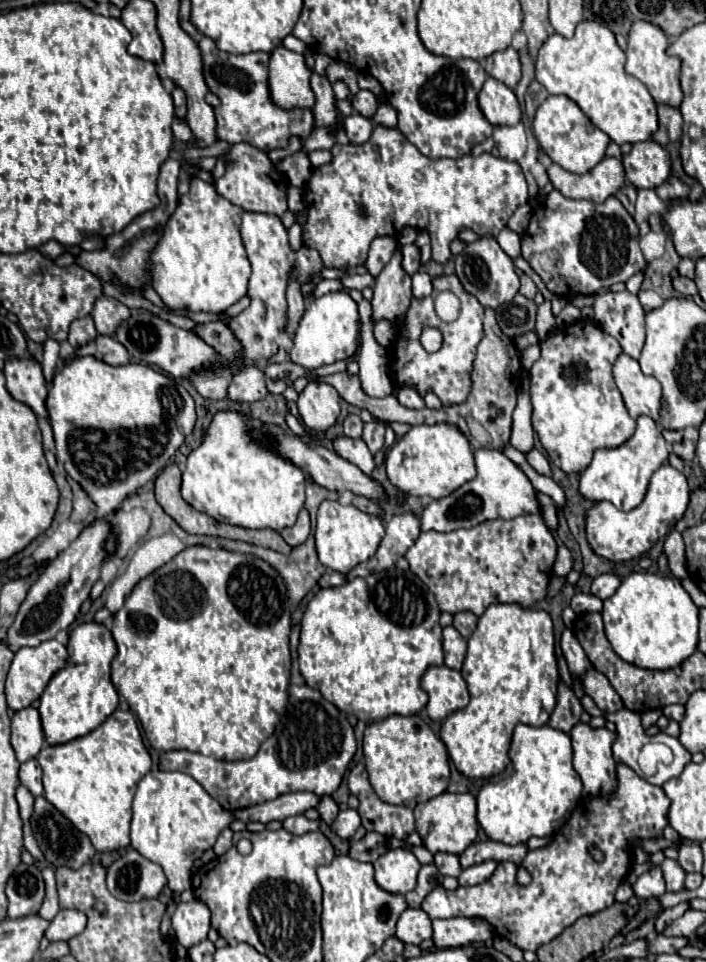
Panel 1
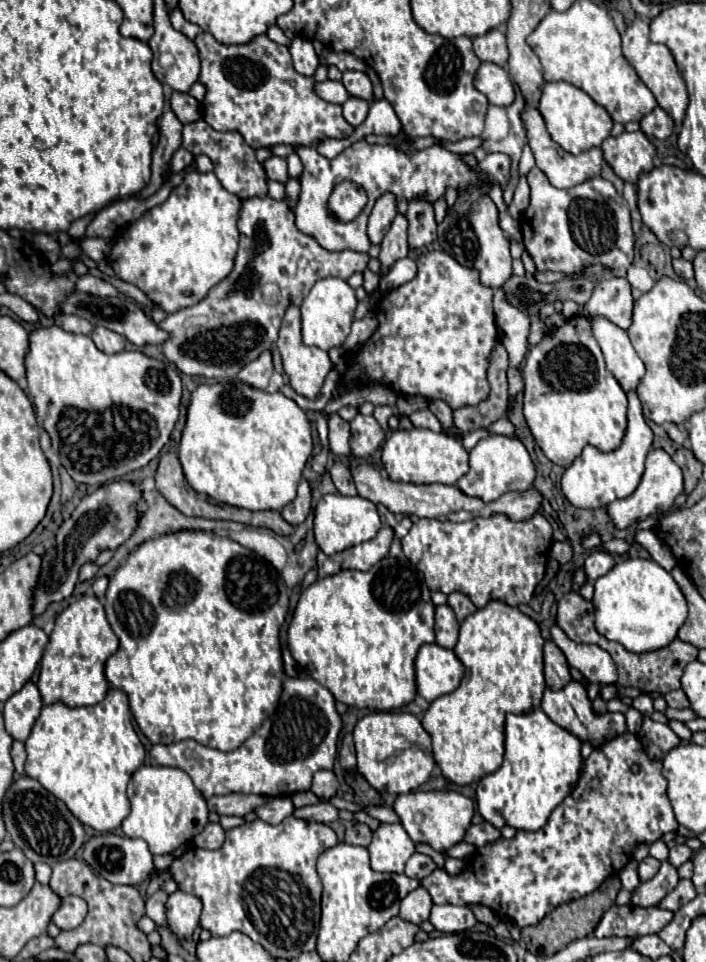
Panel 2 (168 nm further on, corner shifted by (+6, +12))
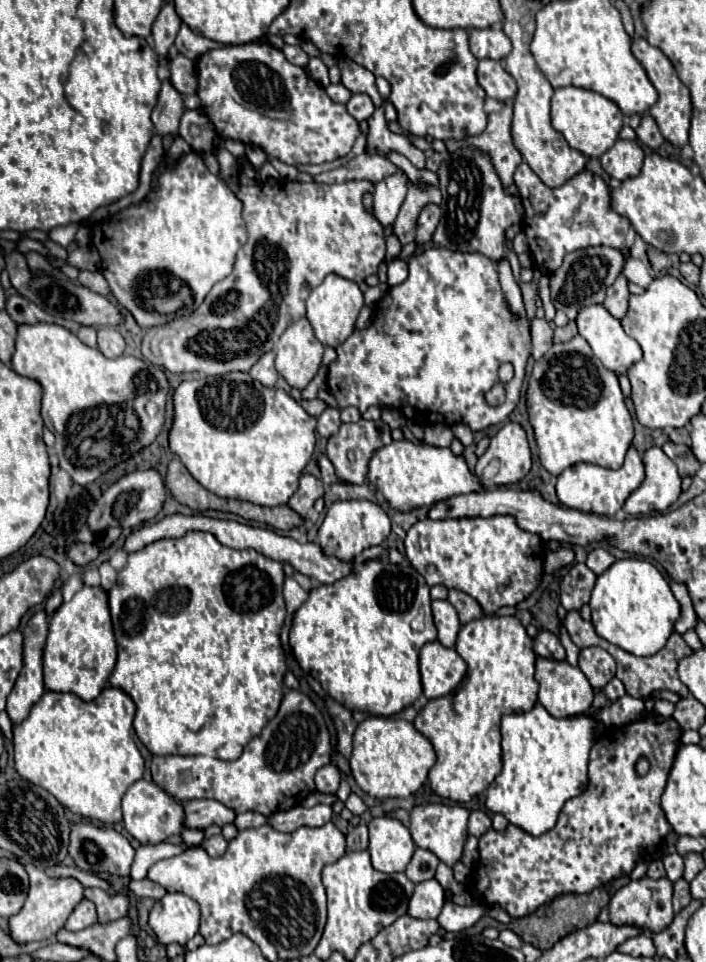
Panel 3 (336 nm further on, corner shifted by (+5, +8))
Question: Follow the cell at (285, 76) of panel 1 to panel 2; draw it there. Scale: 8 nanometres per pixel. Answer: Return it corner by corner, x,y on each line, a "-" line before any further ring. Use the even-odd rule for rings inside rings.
326,80
326,86
316,86
314,92
316,92
320,98
339,105
344,104
344,102
350,98
350,94
348,94
341,81

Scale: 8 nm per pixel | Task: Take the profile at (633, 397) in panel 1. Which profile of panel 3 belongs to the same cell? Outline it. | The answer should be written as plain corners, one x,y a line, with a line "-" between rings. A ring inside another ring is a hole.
593,304
593,306
585,306
579,310
577,318
575,318
575,324
579,328
579,334
589,342
589,346
593,348
593,354
601,360
601,364
605,368
609,368
611,372
615,374
621,374
621,372
627,372
627,368
641,360
641,348
637,346
637,342
625,334
621,322
617,318
613,318
609,314
609,310
603,306
603,304

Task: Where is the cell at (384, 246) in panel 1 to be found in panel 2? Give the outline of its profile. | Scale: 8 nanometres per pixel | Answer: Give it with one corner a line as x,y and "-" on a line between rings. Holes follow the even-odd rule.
384,194
384,198
376,200
376,206
374,206
370,220
368,220
368,238
372,244
382,242
382,238
388,232
396,214
398,214
396,212
396,200
392,198
392,194

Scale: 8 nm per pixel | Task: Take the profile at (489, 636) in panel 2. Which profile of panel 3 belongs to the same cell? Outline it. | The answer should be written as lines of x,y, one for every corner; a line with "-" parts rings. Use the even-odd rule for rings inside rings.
483,616
461,626
455,650
467,662
467,676
451,698
441,696
429,700
415,718
415,728
433,744
437,762
429,770
429,782
437,796
453,802
469,802
481,794
501,770
501,718
505,714
527,712
537,704
537,682
535,682
535,654
533,640
527,636
523,624
515,616

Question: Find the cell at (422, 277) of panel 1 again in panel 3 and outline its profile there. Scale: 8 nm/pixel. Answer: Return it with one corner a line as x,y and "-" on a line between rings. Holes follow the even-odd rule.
393,260
389,264
389,272
387,272
387,284
389,286
397,286
401,282
405,282
407,278
407,262
405,260

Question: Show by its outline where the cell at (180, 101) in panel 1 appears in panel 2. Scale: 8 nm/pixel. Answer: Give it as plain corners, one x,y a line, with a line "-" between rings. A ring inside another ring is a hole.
172,92
172,96
168,98
172,112
176,114
176,118
184,124
184,122
194,122
196,118
202,116
202,108
200,102
196,98
192,98
190,94
184,92

